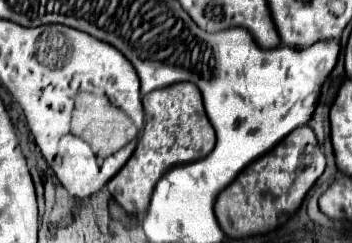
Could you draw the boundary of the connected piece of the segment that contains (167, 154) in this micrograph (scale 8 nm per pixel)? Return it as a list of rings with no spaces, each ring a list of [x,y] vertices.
[[[175,83],[143,95],[145,127],[139,135],[137,149],[125,167],[107,183],[113,199],[129,213],[141,215],[149,207],[149,199],[155,183],[161,175],[175,165],[199,161],[207,157],[215,147],[215,131],[205,115],[201,91],[195,83]]]

